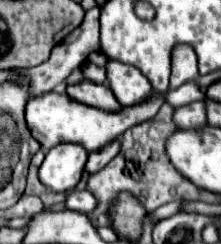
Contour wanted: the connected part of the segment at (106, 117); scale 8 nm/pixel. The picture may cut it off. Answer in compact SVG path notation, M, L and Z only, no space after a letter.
M52 91L52 93L40 95L40 97L30 97L28 99L26 123L28 123L28 129L32 131L32 137L42 145L42 149L52 149L58 143L80 143L88 151L96 151L102 145L106 145L108 141L118 139L128 127L152 119L158 113L162 103L164 103L164 97L156 91L152 91L148 101L144 99L138 105L122 107L122 109L112 113L112 111L94 109L90 105L84 105L84 103L76 103L68 95L64 95L64 93L60 95L60 93Z

